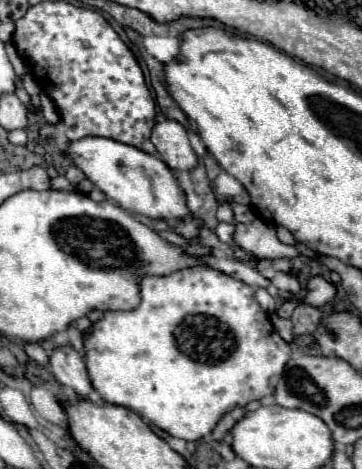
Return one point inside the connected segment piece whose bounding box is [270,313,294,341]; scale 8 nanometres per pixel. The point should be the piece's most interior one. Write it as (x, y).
(283, 327)

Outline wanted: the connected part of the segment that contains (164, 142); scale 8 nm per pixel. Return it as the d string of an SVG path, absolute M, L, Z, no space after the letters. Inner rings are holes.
M172 119L158 121L152 129L150 139L152 139L154 147L158 149L162 161L170 169L190 171L196 167L198 157L196 157L194 149L190 147L186 129L178 121L172 121Z

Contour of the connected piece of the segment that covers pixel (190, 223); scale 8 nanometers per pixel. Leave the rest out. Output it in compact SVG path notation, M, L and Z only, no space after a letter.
M188 217L184 223L176 225L176 233L180 233L186 239L196 239L200 235L200 221L196 221L194 217Z

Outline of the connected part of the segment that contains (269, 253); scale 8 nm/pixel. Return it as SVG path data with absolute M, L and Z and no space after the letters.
M256 219L248 225L238 223L234 231L234 245L238 245L256 259L294 259L298 255L296 247L284 245L276 237L276 227L264 219Z

